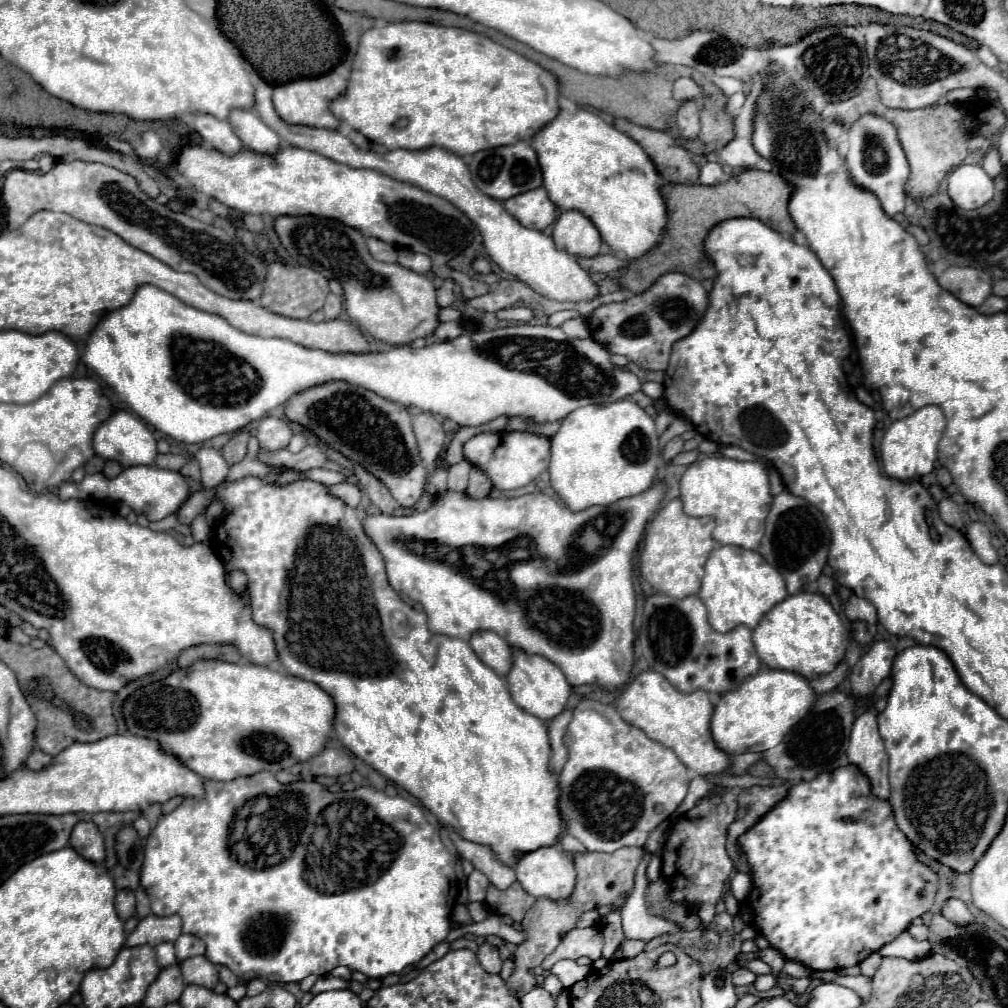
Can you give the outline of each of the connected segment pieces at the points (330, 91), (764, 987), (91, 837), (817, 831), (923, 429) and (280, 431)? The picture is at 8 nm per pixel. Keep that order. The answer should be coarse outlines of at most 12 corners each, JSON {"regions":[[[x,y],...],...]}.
{"regions":[[[342,65],[322,77],[274,87],[274,109],[290,125],[340,129],[330,111],[346,91]],[[758,975],[754,989],[758,993],[770,991],[776,977]],[[80,821],[70,845],[92,863],[106,857],[104,839],[92,821]],[[854,765],[738,841],[756,927],[812,971],[930,911],[936,873]],[[938,405],[894,421],[882,437],[884,473],[928,475],[946,429]],[[266,417],[256,429],[260,449],[288,447],[292,429],[286,419]]]}

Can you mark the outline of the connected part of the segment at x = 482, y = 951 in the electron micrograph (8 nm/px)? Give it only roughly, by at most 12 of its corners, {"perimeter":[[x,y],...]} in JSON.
{"perimeter":[[482,943],[476,955],[486,973],[500,973],[502,959],[494,945]]}

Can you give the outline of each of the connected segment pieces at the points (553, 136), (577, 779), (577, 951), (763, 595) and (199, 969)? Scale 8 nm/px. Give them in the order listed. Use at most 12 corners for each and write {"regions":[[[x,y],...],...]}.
{"regions":[[[598,115],[532,147],[544,189],[628,261],[666,233],[658,171]],[[582,699],[558,775],[588,851],[644,847],[688,767]],[[602,927],[572,929],[542,969],[560,959],[602,957]],[[720,545],[698,597],[710,625],[754,629],[788,597],[762,555]],[[204,955],[182,961],[184,983],[214,989],[218,969]]]}

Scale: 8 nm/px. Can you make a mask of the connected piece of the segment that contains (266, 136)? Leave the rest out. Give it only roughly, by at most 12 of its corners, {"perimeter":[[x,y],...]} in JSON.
{"perimeter":[[232,111],[228,123],[246,151],[274,155],[278,135],[256,111]]}

